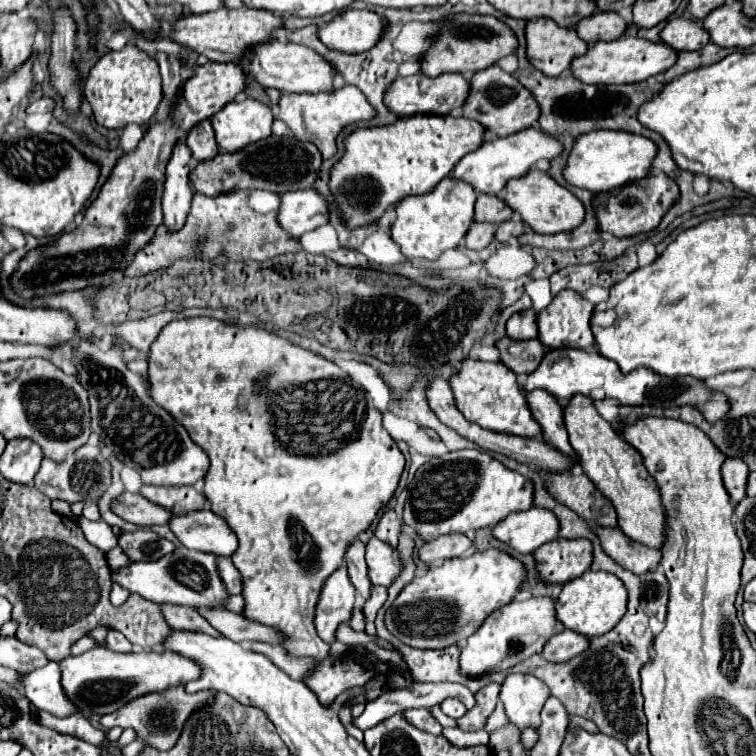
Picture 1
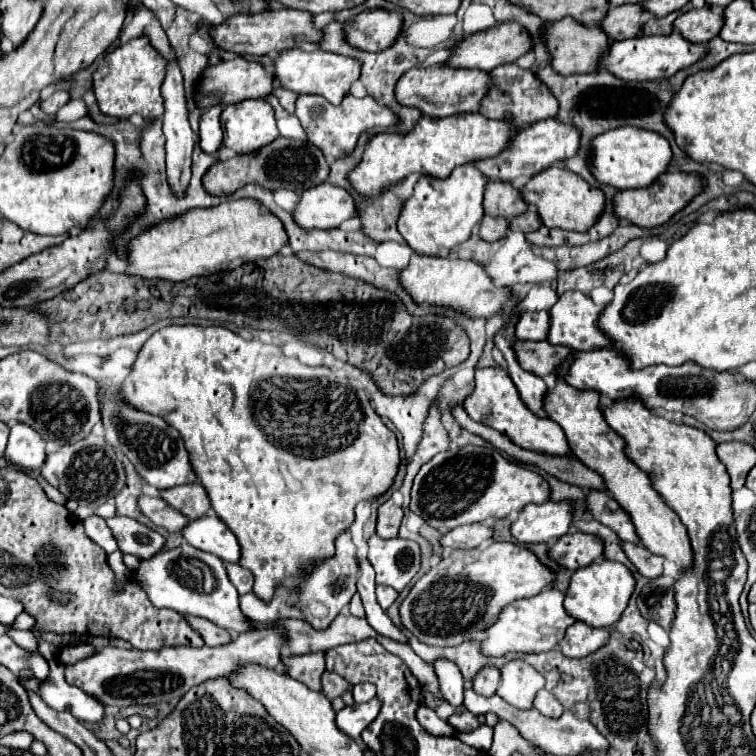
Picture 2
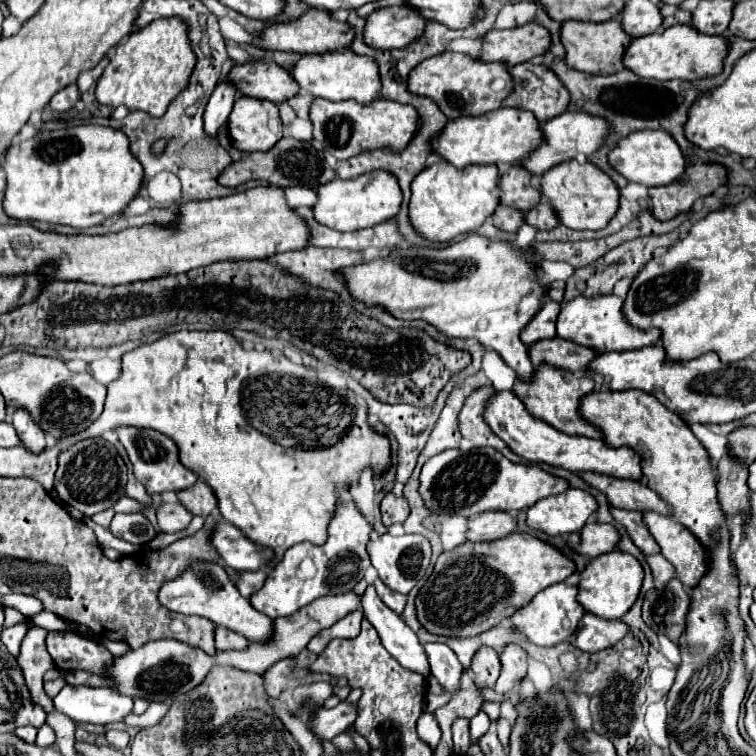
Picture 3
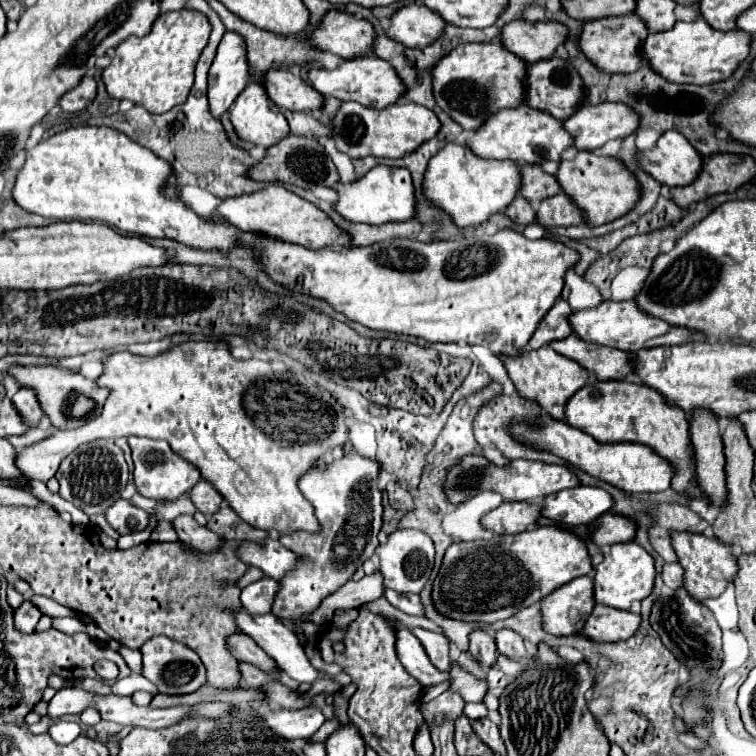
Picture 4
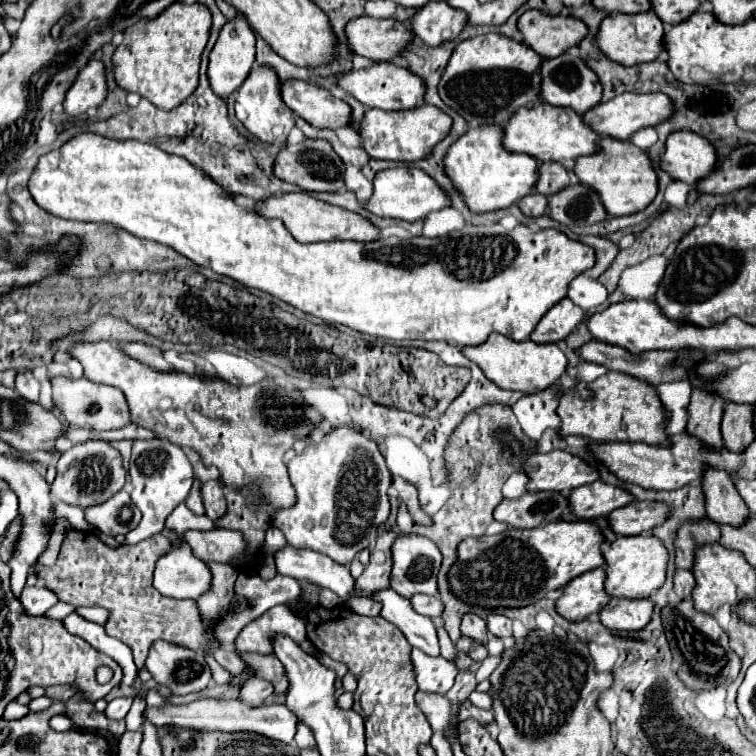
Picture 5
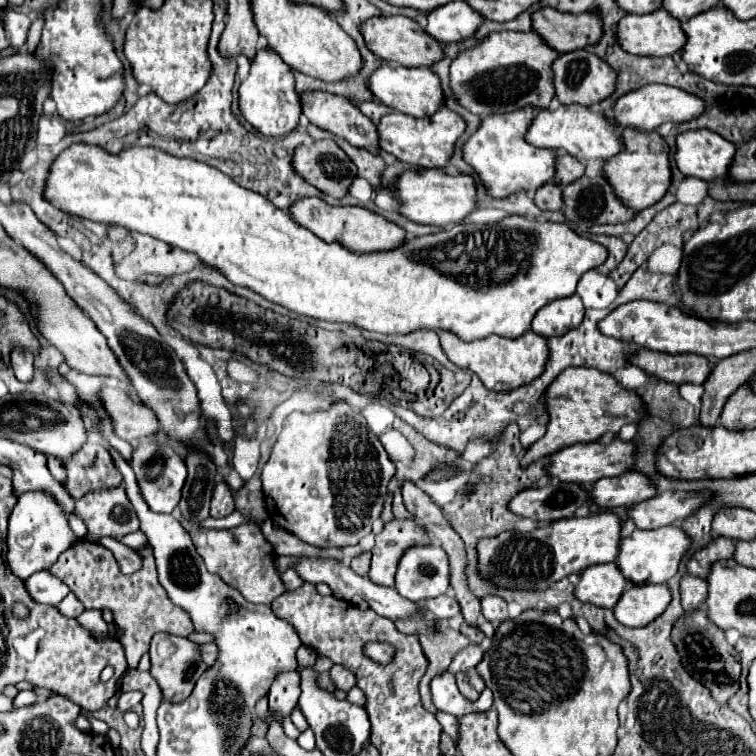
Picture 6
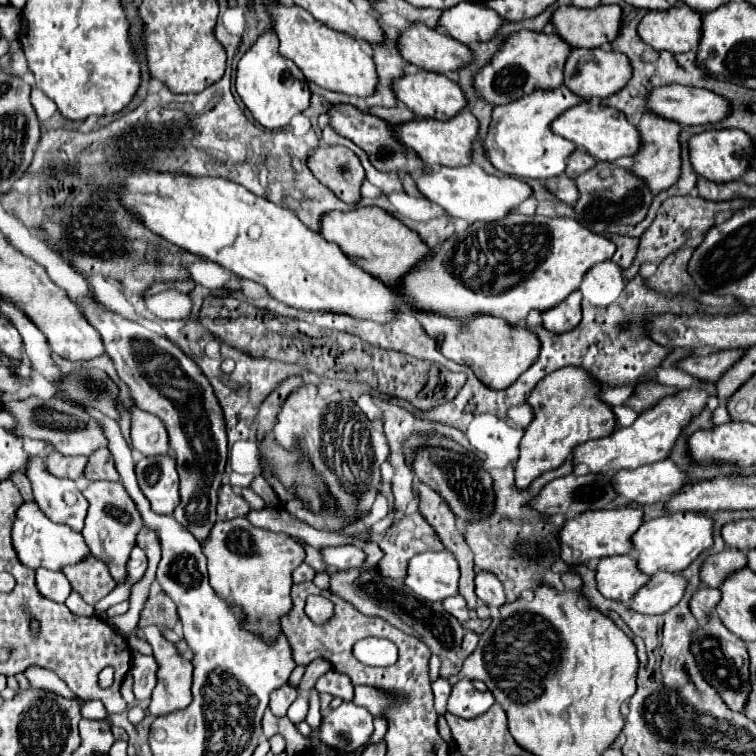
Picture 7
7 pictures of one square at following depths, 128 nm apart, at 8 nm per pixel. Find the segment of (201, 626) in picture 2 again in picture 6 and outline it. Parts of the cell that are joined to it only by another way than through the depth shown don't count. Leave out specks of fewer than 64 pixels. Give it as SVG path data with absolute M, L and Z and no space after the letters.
M296 670L280 672L268 692L270 708L282 716L290 716L300 698L300 676Z

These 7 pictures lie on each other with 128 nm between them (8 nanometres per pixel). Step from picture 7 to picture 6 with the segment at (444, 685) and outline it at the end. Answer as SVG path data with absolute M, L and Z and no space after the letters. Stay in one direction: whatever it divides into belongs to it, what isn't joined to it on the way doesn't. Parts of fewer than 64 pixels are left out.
M438 712L436 718L442 724L442 732L448 734L454 740L454 744L458 744L458 736L460 736L460 732L458 732L458 718L452 716L452 714L444 714L444 712Z

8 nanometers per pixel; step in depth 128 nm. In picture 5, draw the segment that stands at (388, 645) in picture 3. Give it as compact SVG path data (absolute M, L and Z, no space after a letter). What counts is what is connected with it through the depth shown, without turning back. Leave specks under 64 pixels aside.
M412 648L410 658L412 658L418 688L422 692L446 694L454 686L456 666L452 662L444 660L442 656L438 656L438 658L426 656L424 652L420 652L416 648Z

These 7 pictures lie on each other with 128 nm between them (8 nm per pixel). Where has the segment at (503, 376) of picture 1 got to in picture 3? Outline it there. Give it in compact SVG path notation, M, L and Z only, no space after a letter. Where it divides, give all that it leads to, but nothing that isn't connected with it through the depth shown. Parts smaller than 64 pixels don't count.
M510 390L504 392L494 392L488 398L488 404L484 408L484 420L490 426L490 430L506 442L506 446L530 460L530 462L546 462L552 466L560 466L572 472L582 472L582 470L592 470L592 472L602 472L608 476L618 476L618 478L630 478L630 480L640 480L642 470L640 470L640 456L630 450L630 448L612 448L606 446L602 440L590 440L584 436L568 436L564 432L558 432L556 428L548 426L544 420L538 420L532 416L524 404L518 400L518 396Z

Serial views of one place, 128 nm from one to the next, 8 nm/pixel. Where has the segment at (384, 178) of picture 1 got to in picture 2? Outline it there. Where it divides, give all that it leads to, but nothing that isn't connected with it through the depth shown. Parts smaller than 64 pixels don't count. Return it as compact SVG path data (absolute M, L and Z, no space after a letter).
M454 114L438 120L422 116L406 136L396 132L374 134L366 142L358 166L348 172L348 182L364 198L372 198L410 174L446 178L456 166L496 156L508 146L514 132L508 122L488 120L480 114Z

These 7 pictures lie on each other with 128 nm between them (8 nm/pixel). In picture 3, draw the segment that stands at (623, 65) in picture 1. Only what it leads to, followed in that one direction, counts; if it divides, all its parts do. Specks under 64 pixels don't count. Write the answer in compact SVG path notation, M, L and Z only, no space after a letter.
M678 24L648 36L634 38L624 52L624 66L642 78L654 80L700 80L722 72L722 60L728 52L728 44L722 36L706 36L696 32L688 24Z

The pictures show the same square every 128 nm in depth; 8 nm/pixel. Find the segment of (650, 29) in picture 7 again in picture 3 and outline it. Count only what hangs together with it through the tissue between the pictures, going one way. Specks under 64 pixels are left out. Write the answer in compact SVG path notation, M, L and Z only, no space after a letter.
M566 20L562 22L562 28L560 28L560 42L566 50L566 64L574 70L580 70L586 74L614 74L624 70L622 56L626 48L626 36L618 20L608 20L600 24Z

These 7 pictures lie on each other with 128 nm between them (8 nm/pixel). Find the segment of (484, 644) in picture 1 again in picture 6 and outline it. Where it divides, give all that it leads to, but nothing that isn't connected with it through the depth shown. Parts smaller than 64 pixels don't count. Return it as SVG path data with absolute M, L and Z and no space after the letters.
M614 562L598 564L586 568L580 574L580 582L574 588L574 596L584 604L594 604L598 608L614 608L626 584L628 582L624 580Z

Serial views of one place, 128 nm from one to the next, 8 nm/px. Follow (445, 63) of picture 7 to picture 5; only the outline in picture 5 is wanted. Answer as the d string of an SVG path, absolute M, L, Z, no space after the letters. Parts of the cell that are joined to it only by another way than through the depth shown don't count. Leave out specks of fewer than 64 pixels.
M360 16L356 20L350 20L344 32L348 48L354 54L376 62L392 60L400 50L406 48L406 42L412 40L412 32L402 22L392 18L378 20Z

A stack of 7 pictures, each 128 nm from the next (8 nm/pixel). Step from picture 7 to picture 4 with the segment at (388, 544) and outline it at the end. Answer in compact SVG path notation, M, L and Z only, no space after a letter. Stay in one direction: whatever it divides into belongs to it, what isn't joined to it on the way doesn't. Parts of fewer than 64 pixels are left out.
M380 572L372 576L364 576L360 582L346 582L338 592L332 596L326 596L312 612L312 616L300 616L302 622L314 622L314 624L326 624L332 620L336 610L350 610L350 608L360 608L368 602L374 602L382 596L382 576Z

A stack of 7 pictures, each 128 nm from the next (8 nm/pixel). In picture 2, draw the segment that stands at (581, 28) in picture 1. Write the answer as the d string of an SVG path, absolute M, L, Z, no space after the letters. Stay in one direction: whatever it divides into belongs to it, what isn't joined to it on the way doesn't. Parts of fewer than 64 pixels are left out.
M624 4L624 6L610 8L606 18L600 22L600 28L604 30L610 42L640 36L642 10L638 4Z

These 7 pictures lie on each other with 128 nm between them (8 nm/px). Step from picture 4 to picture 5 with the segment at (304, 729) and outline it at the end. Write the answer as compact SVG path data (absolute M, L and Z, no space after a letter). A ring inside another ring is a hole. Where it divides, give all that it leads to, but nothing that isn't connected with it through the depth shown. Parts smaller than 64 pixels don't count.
M116 698L116 700L108 702L104 714L112 720L124 720L130 710L130 704L132 704L132 698ZM196 700L184 705L166 704L162 708L146 707L143 716L158 728L173 725L178 728L196 728L196 730L222 730L222 732L256 732L272 740L290 744L296 734L298 718L284 704L270 704L252 708L242 700Z

